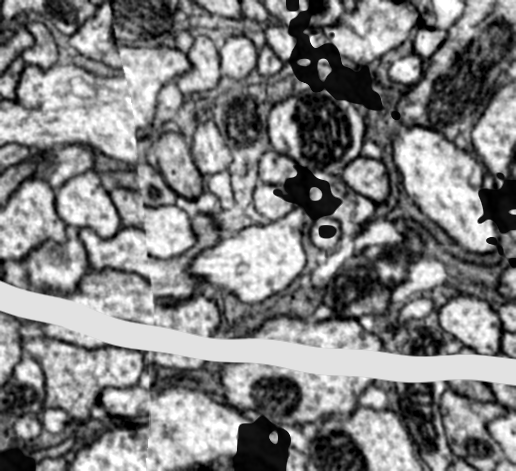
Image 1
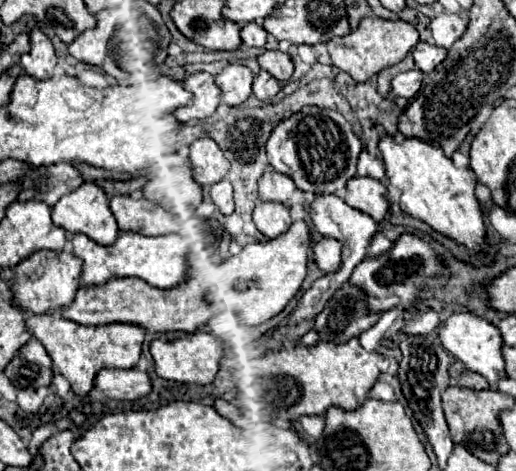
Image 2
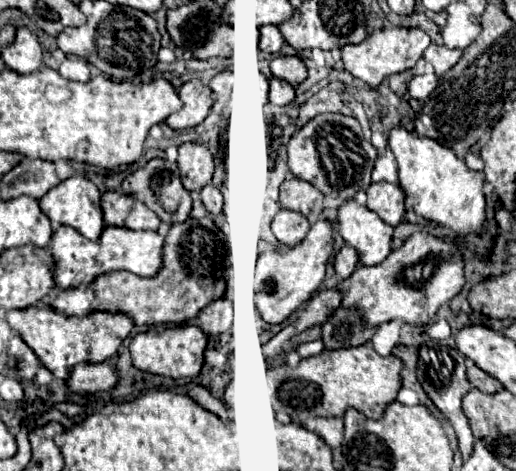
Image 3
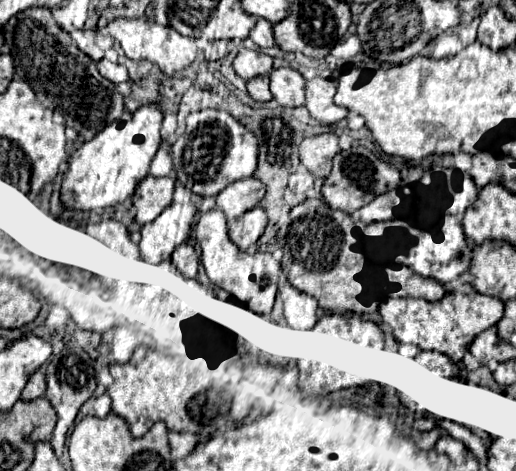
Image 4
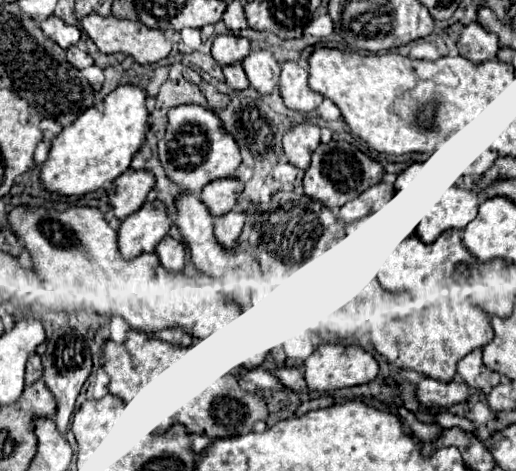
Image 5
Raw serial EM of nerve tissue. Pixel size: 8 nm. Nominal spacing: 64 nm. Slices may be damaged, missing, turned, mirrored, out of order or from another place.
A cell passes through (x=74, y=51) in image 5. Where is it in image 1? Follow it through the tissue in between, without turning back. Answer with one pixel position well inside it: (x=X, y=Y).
(x=408, y=70)

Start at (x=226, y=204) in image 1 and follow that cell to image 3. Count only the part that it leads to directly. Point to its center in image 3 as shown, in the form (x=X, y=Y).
(x=213, y=201)

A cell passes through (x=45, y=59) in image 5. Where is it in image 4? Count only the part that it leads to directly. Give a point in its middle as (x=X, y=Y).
(x=43, y=55)

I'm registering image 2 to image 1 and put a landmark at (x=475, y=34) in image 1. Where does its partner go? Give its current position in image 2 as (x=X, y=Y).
(x=471, y=56)

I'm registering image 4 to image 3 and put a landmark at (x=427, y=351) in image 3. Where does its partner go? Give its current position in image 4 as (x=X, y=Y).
(x=85, y=360)

